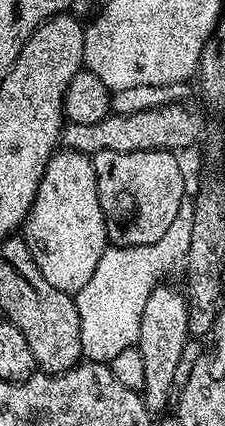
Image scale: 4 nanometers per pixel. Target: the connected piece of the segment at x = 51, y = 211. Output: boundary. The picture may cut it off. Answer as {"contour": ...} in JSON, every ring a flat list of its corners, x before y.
{"contour":[[58,150,47,162,43,178,39,182,33,211,29,213,31,222,51,222,59,236,59,254,63,262,63,276,57,278,55,290,76,294,87,286,99,258,103,258,107,247,105,215,99,202,97,179,92,159,81,152]]}

